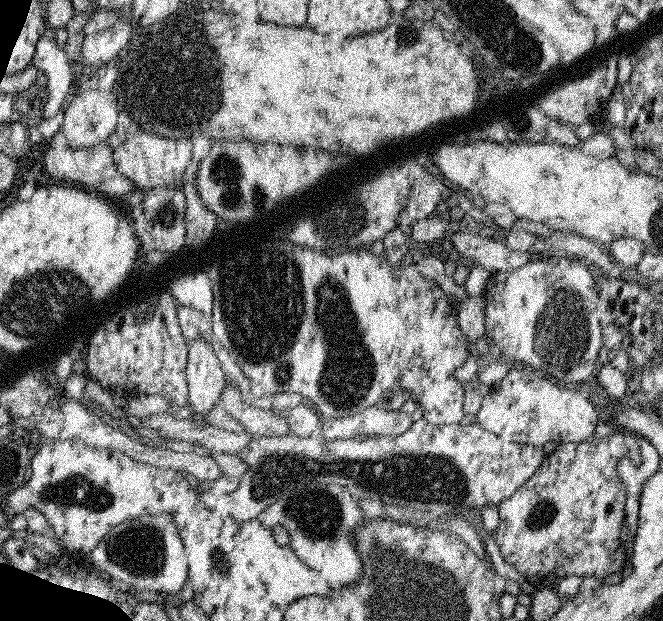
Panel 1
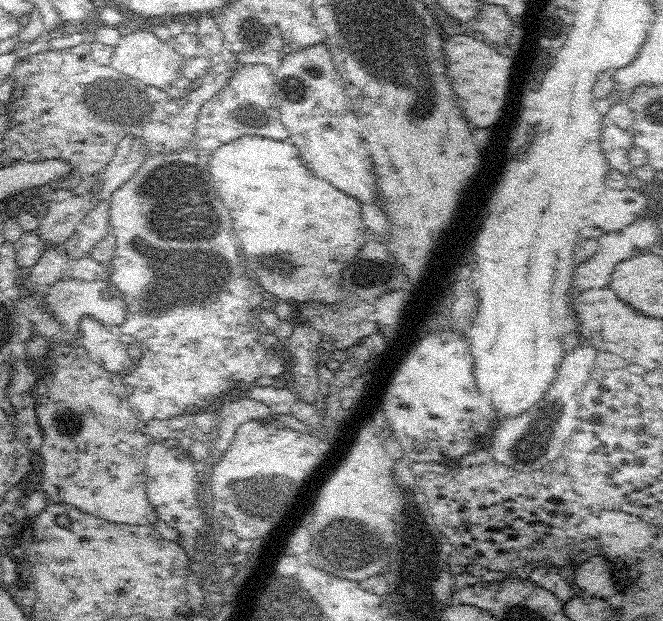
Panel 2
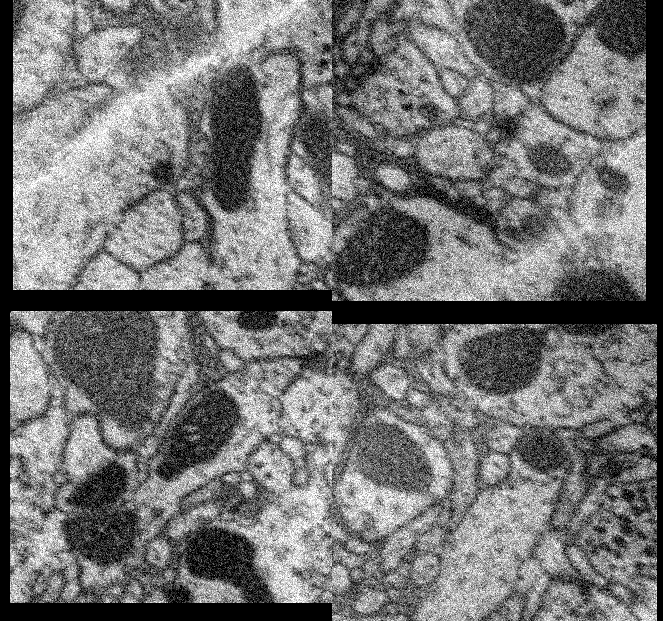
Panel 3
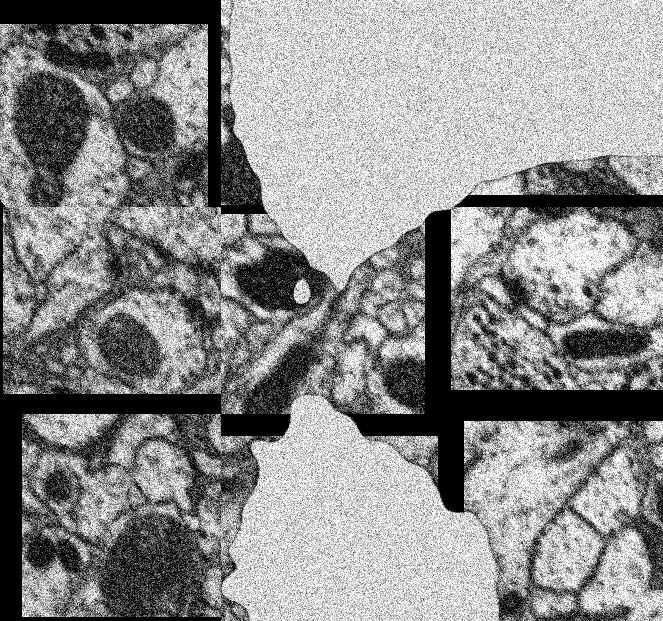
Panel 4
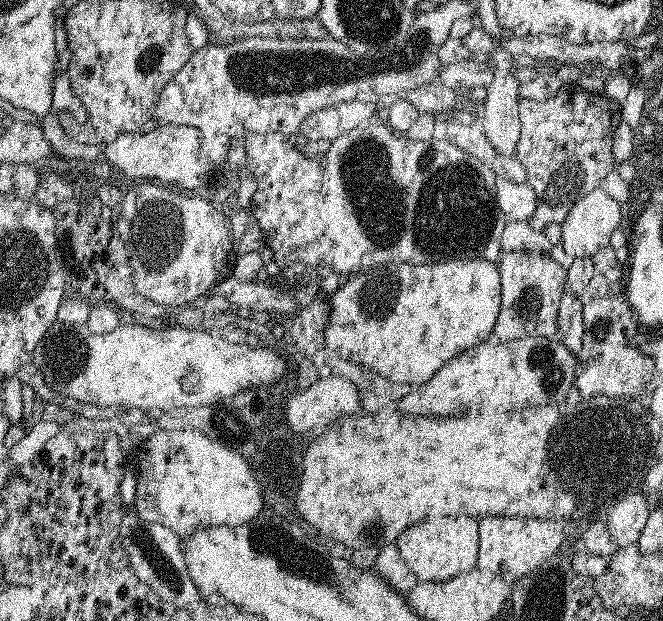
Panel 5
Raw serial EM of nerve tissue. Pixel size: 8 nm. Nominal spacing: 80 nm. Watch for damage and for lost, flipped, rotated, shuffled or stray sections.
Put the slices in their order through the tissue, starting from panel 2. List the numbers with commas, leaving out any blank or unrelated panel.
2, 4, 5, 1, 3

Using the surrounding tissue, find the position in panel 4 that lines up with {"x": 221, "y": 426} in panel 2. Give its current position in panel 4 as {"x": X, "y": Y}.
{"x": 155, "y": 269}

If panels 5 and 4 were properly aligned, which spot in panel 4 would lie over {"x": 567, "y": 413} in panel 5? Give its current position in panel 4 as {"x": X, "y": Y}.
{"x": 104, "y": 575}

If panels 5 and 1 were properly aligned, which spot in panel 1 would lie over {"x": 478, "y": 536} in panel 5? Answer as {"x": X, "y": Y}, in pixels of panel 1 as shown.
{"x": 304, "y": 17}

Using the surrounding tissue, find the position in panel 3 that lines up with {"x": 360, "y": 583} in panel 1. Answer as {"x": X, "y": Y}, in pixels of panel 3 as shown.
{"x": 80, "y": 396}

